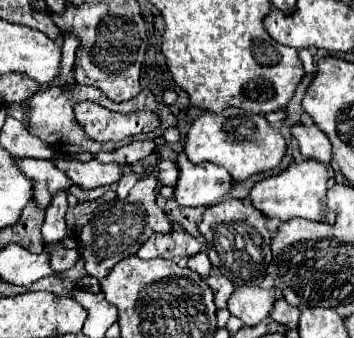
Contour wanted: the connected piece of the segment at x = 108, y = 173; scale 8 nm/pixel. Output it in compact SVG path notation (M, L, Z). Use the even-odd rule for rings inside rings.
M62 157L52 159L58 169L62 169L76 185L84 189L94 189L94 187L110 187L112 183L118 183L122 179L122 169L128 165L122 163L98 163L96 159L92 161L66 161Z

